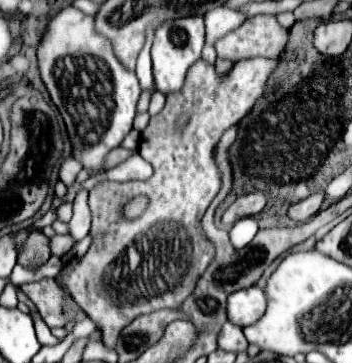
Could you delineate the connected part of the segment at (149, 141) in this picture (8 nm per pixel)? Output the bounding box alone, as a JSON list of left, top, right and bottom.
[61,53,285,347]

